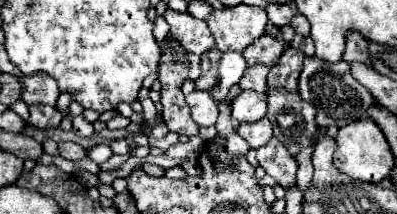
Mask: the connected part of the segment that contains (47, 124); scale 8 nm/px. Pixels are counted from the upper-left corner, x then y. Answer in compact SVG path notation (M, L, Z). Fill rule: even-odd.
M35 105L33 109L29 109L29 125L41 131L49 131L49 129L57 129L61 125L61 111L59 109L49 109L49 105Z

